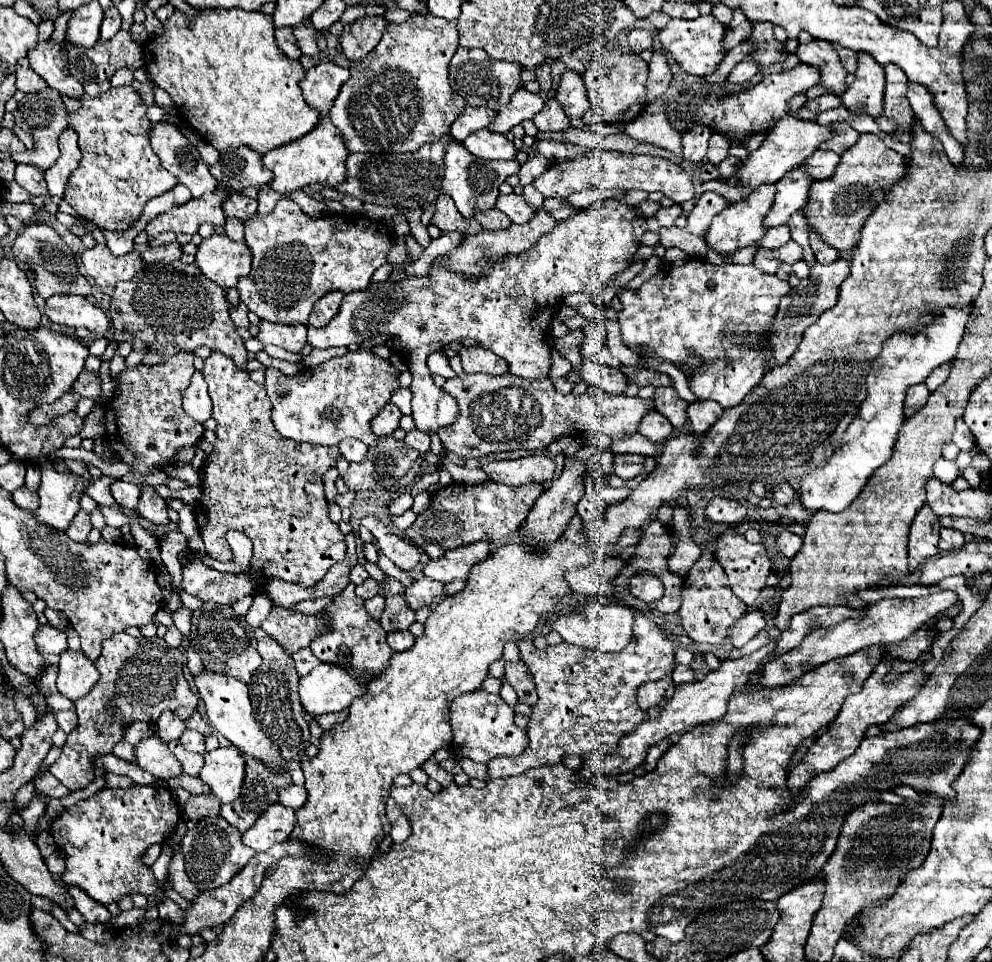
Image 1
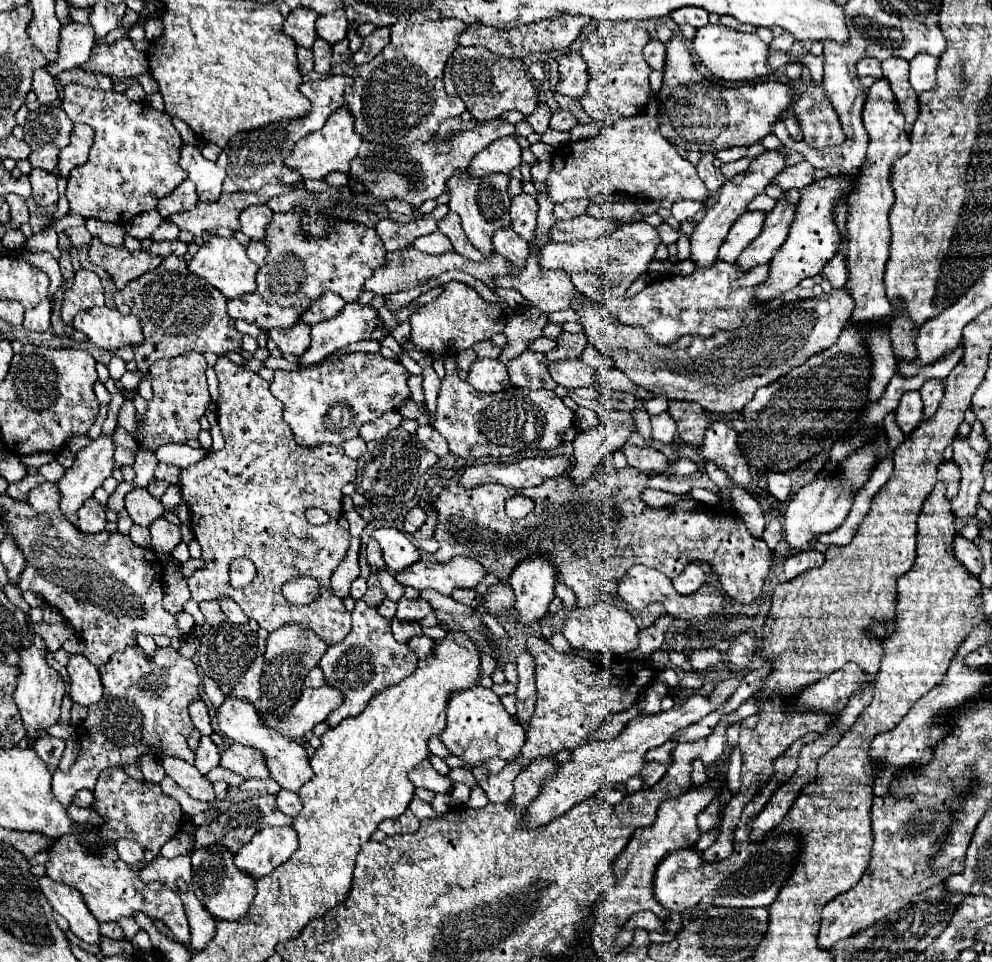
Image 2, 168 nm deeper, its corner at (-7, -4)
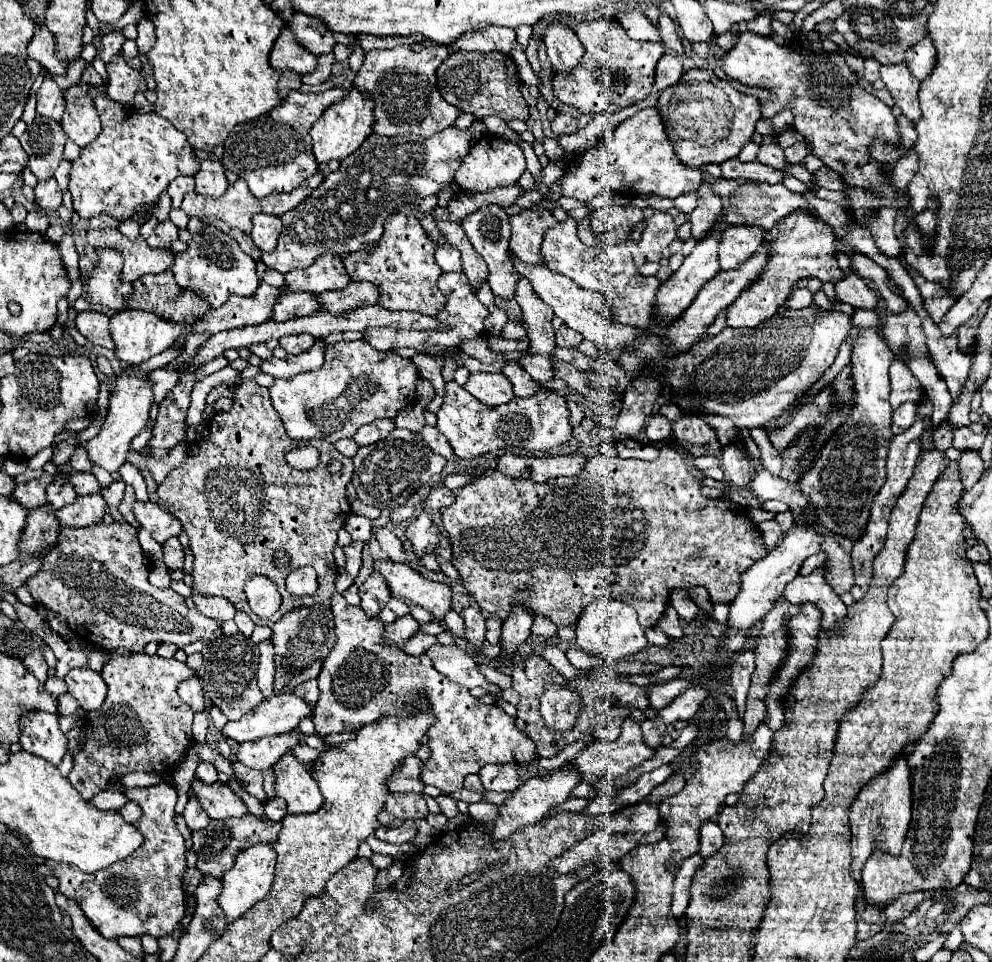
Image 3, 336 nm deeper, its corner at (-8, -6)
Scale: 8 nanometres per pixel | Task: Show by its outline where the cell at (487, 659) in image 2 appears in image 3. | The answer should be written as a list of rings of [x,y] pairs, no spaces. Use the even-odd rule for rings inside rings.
[[[450,611],[444,618],[444,623],[457,637],[465,640],[465,628],[463,618],[455,611]]]

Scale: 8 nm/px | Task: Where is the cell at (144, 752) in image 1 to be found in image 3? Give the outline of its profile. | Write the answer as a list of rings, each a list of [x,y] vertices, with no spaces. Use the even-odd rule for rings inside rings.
[[[193,780],[193,794],[199,798],[203,810],[215,820],[241,818],[249,814],[245,802],[227,786],[227,784],[203,784],[201,780]]]

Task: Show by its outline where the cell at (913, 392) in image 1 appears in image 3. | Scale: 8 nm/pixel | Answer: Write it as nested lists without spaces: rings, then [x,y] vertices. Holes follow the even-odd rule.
[[[905,402],[905,404],[901,404],[901,406],[893,412],[893,424],[891,424],[893,434],[905,432],[905,430],[915,422],[915,412],[917,412],[917,404],[915,404],[915,402]]]

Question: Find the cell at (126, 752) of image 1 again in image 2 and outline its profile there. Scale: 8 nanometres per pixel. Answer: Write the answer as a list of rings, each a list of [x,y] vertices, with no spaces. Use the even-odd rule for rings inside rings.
[[[144,754],[144,756],[140,756],[140,758],[136,760],[136,766],[140,768],[144,780],[150,782],[150,784],[160,784],[162,778],[166,776],[166,772],[162,770],[160,762],[158,762],[156,756],[152,756],[152,754]]]

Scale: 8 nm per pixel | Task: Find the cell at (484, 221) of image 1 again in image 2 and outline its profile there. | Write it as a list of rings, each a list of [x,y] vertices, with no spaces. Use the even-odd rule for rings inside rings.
[[[512,226],[508,228],[502,228],[498,232],[494,232],[492,236],[492,244],[494,244],[494,250],[506,258],[510,258],[510,262],[514,262],[518,266],[518,270],[514,270],[514,274],[518,274],[524,264],[526,264],[526,258],[528,258],[528,242],[524,238],[520,238]]]

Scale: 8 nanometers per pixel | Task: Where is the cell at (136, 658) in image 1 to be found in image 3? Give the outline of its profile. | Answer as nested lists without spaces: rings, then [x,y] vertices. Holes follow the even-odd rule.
[[[145,652],[131,654],[131,656],[115,656],[101,672],[109,692],[99,710],[93,710],[85,718],[87,728],[87,742],[79,754],[73,756],[73,770],[69,774],[69,782],[77,788],[77,792],[91,800],[101,790],[107,790],[111,784],[111,776],[123,776],[127,772],[155,772],[163,774],[169,772],[193,744],[191,736],[191,722],[193,710],[179,698],[177,684],[191,678],[195,672],[175,658],[159,658],[147,656]]]

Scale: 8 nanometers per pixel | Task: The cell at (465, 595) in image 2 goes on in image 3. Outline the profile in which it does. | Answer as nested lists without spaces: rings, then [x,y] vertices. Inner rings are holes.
[[[473,606],[463,608],[461,618],[465,622],[465,640],[469,642],[469,646],[473,648],[475,654],[481,654],[481,648],[485,642],[485,618]]]

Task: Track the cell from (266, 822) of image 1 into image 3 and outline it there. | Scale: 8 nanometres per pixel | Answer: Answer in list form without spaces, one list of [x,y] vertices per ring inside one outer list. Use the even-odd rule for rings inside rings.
[[[255,844],[243,852],[239,852],[235,866],[221,876],[223,888],[217,898],[217,904],[223,910],[227,922],[237,920],[251,906],[255,906],[255,902],[263,900],[263,896],[269,892],[269,888],[273,884],[273,868],[275,868],[275,850],[269,848],[269,844]]]

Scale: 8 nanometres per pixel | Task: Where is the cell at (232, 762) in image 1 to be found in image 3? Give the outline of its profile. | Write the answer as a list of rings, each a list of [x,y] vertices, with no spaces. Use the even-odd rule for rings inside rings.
[[[291,730],[287,734],[259,738],[257,742],[243,742],[237,750],[237,760],[253,770],[271,768],[287,750],[299,744],[299,730]]]

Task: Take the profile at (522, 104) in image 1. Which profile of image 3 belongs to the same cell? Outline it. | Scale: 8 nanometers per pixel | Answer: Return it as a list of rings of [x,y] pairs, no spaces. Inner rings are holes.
[[[445,128],[431,138],[413,134],[393,138],[379,134],[369,136],[307,200],[281,216],[283,230],[277,238],[275,252],[263,256],[265,266],[287,274],[295,268],[311,266],[327,252],[349,254],[363,250],[367,244],[375,244],[391,212],[397,212],[397,208],[399,212],[411,212],[415,210],[411,204],[419,204],[423,198],[437,194],[453,182],[455,168],[459,168],[459,162],[467,156],[467,148],[473,140],[469,130],[457,128]]]

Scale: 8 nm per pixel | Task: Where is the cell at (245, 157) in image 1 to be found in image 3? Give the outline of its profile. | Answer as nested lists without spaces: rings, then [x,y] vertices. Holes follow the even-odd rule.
[[[331,88],[319,94],[305,94],[305,92],[289,92],[287,98],[275,106],[271,112],[239,124],[229,138],[225,140],[225,154],[223,164],[239,178],[245,178],[249,190],[257,198],[265,198],[271,192],[291,192],[303,184],[305,178],[317,172],[313,144],[309,136],[309,128],[321,114],[337,100],[347,94],[343,88]]]

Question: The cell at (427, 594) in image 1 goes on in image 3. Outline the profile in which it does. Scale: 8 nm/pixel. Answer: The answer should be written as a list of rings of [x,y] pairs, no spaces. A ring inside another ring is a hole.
[[[403,616],[391,624],[385,626],[385,634],[383,634],[383,644],[395,644],[401,646],[403,642],[407,642],[415,632],[419,630],[419,624],[413,620],[413,616]]]

